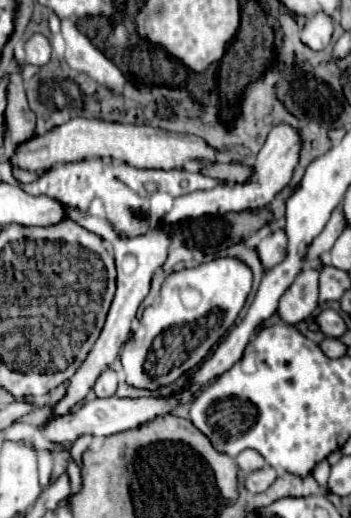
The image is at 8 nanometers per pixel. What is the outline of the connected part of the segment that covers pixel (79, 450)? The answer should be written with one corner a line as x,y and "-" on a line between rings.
85,435
85,437
79,437
79,439
73,443
73,449
71,449
71,457
73,457
80,468
82,468
81,455
83,455
83,451
85,451
85,449
91,445
91,439
93,439
93,437

